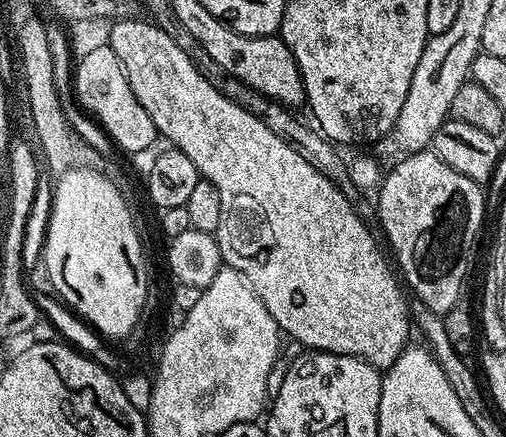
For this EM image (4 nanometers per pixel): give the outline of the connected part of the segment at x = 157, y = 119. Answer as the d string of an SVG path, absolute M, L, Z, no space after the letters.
M114 20L109 30L108 45L113 48L119 63L125 68L131 91L135 91L135 99L139 99L139 103L143 103L143 111L147 111L147 115L151 115L158 134L162 138L166 137L169 140L166 142L172 148L181 149L183 155L187 155L191 159L191 163L195 163L198 174L219 191L219 203L223 206L223 212L219 215L219 227L215 236L221 252L221 260L228 268L241 273L255 291L255 295L259 295L263 307L267 307L267 311L271 311L271 319L275 319L277 328L281 330L282 334L286 338L294 337L299 344L306 345L304 347L306 350L342 353L348 357L363 357L367 363L371 363L377 369L388 371L399 354L410 344L409 301L394 266L390 264L387 257L387 262L385 262L383 249L376 245L374 230L369 230L361 222L360 215L353 210L354 202L350 198L344 197L336 185L332 181L328 181L322 173L315 171L315 167L311 167L311 163L307 163L307 159L303 159L303 155L299 155L299 151L295 151L292 145L279 139L279 135L275 135L275 131L271 131L271 127L267 127L264 121L251 115L251 111L243 111L243 107L231 103L231 99L227 99L218 89L211 87L211 83L207 83L207 79L203 79L203 75L199 75L195 63L191 63L191 59L187 59L187 55L183 55L181 48L175 47L175 39L171 39L171 35L167 35L158 25L153 24L152 20Z

